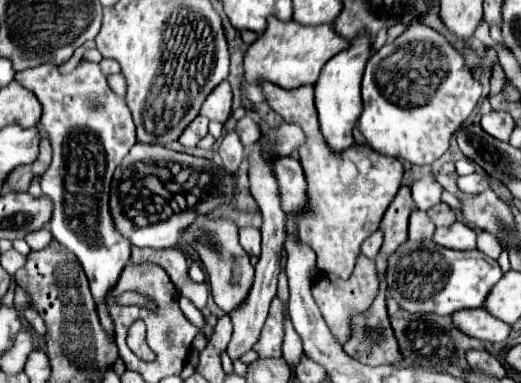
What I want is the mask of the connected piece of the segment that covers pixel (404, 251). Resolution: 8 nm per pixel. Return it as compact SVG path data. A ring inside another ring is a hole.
M406 241L390 257L386 269L386 289L408 313L452 315L462 309L482 307L490 289L502 277L498 261L486 257L478 249L454 251L434 241Z

